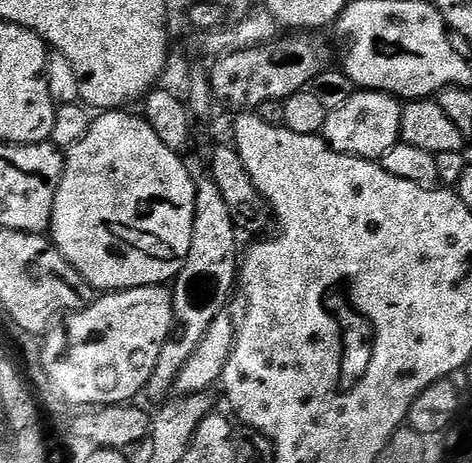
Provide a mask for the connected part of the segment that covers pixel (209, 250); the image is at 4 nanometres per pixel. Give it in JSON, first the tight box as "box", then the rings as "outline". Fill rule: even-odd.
{"box":[143,176,239,407],"outline":[[[198,176],[196,185],[195,221],[192,222],[191,248],[183,269],[174,279],[171,294],[173,327],[170,339],[160,349],[159,359],[152,370],[148,385],[143,392],[144,398],[158,407],[166,402],[177,380],[179,372],[186,364],[187,358],[198,348],[211,321],[226,308],[226,301],[235,289],[239,277],[239,251],[237,255],[238,230],[234,225],[219,187],[212,176]]]}

